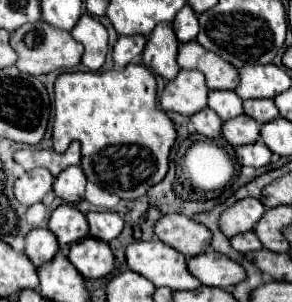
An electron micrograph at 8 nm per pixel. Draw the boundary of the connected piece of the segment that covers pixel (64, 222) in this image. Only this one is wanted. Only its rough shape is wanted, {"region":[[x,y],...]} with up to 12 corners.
{"region":[[71,204],[49,218],[49,230],[65,252],[89,236],[87,218]]}

